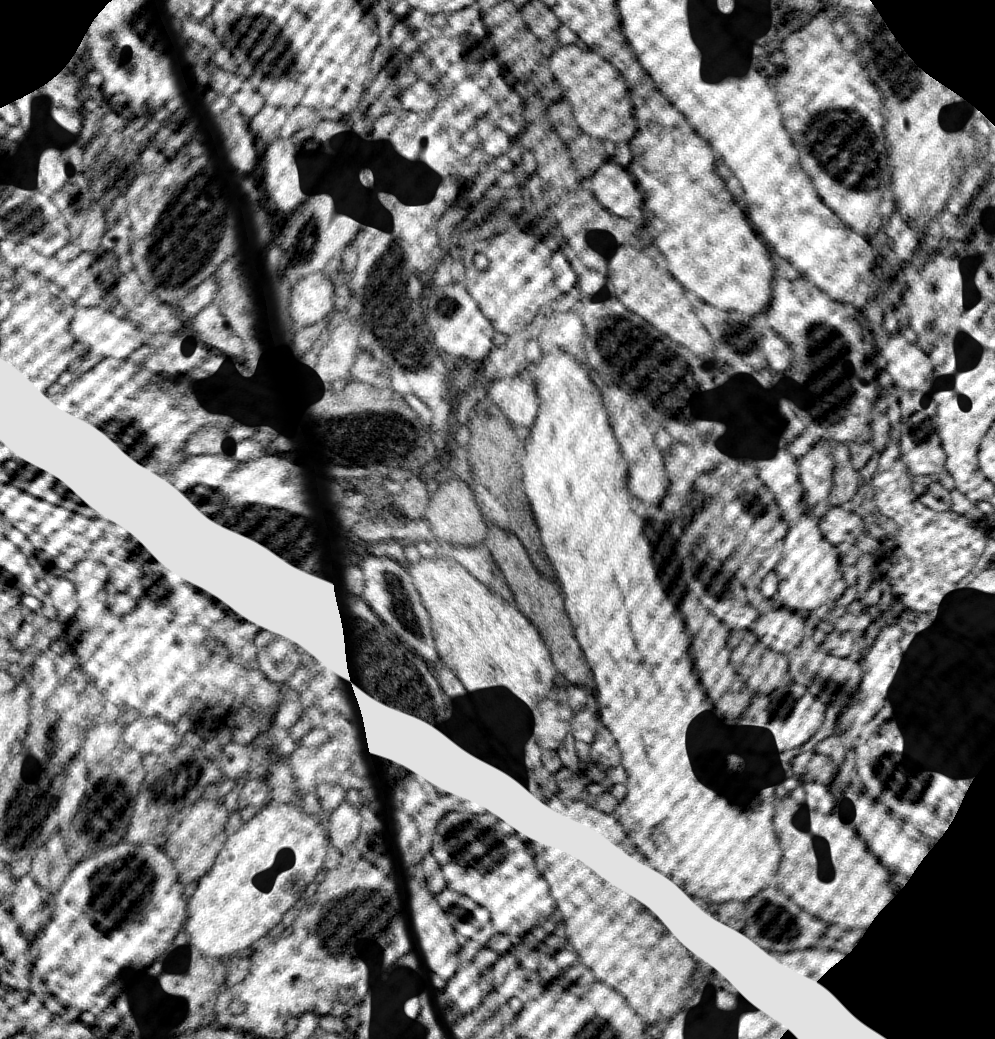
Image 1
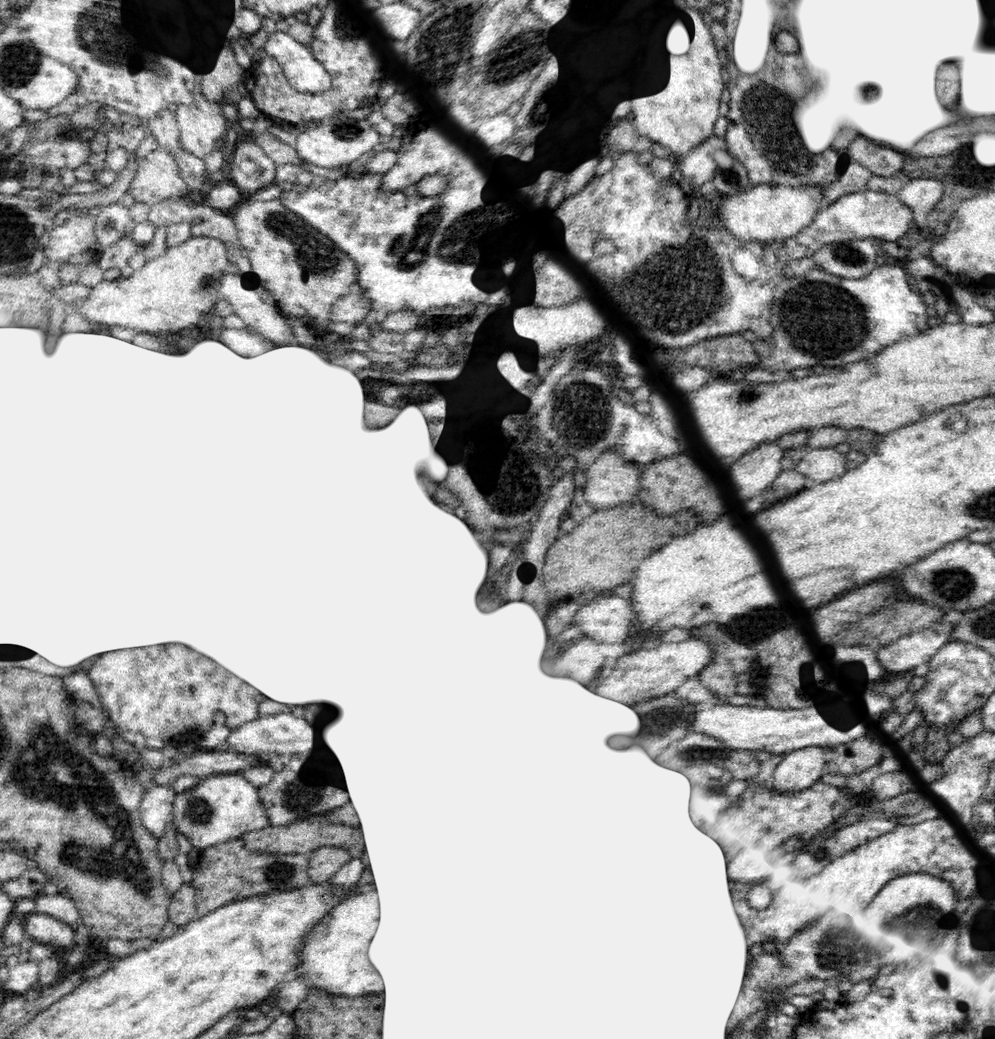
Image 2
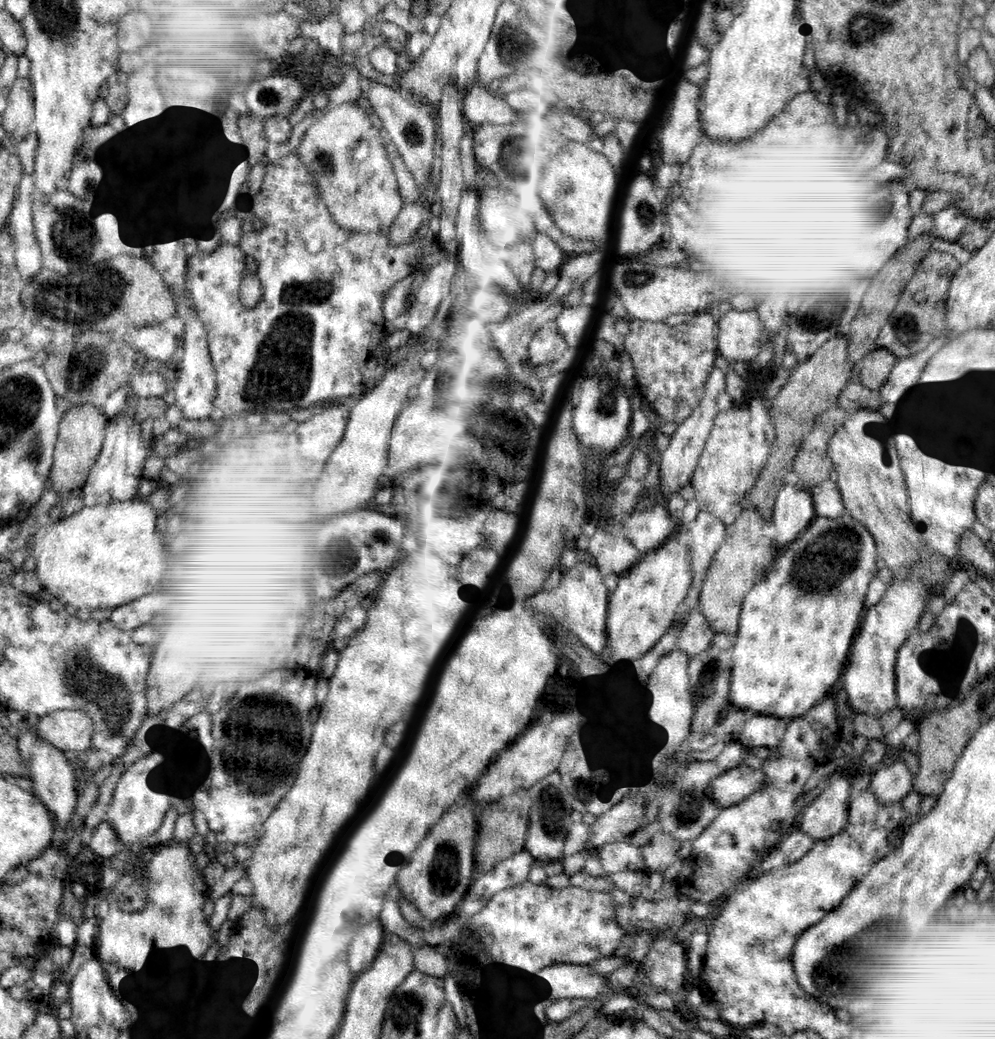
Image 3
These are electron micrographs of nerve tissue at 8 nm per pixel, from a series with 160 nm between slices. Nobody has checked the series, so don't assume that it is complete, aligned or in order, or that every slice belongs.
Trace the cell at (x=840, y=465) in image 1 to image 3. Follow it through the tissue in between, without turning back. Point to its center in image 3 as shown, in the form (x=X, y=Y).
(x=658, y=854)

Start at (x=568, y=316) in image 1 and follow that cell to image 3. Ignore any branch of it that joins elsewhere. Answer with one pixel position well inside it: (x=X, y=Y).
(x=612, y=556)

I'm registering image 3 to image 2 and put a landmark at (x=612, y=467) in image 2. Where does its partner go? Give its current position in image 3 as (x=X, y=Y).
(x=484, y=531)

